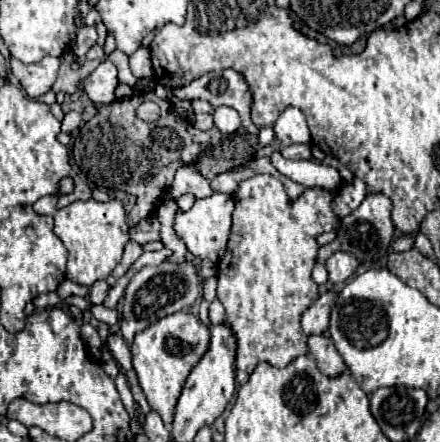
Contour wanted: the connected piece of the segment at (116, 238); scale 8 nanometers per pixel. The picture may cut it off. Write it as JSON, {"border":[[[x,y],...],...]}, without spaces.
{"border":[[[120,200],[110,202],[72,202],[66,208],[56,209],[53,212],[54,232],[64,242],[68,250],[68,264],[66,264],[66,278],[70,278],[76,284],[92,286],[96,280],[106,280],[110,272],[118,266],[122,260],[122,250],[128,240],[138,242],[140,246],[158,240],[160,238],[160,220],[158,214],[150,214],[144,220],[140,220],[136,226],[128,226],[124,218],[124,208]]]}

